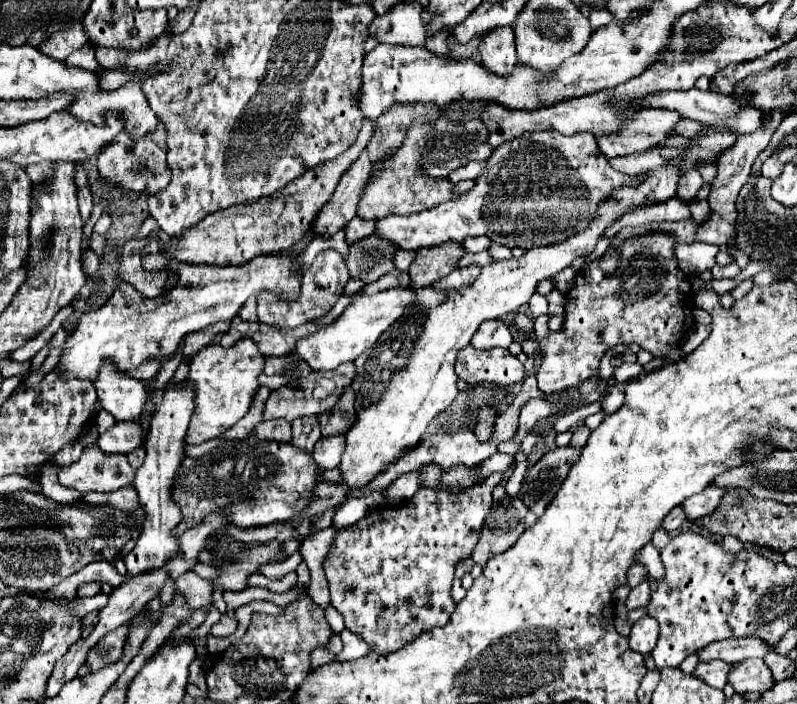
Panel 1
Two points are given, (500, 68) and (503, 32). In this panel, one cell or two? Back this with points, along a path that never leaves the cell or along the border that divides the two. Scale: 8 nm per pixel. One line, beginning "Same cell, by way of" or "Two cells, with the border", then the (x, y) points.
Same cell, by way of (503, 53)

